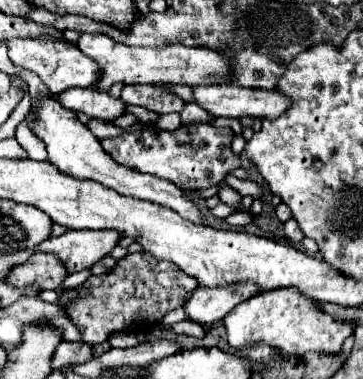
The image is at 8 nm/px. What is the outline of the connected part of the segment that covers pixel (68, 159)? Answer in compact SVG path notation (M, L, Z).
M38 96L36 98L36 108L28 112L28 120L30 120L30 130L46 144L46 152L48 152L48 162L54 164L60 172L78 178L78 180L94 180L100 182L106 188L116 190L122 196L132 196L132 198L140 198L140 200L148 200L148 202L156 202L162 204L166 208L172 208L174 212L180 212L182 218L194 222L194 224L204 224L206 220L200 216L200 210L196 208L196 204L186 198L186 194L182 190L176 188L176 184L170 184L162 178L150 176L150 174L140 174L136 170L130 170L126 166L120 166L118 162L114 162L104 148L100 146L100 140L78 120L78 116L74 112L66 112L58 100L54 100L52 96Z

